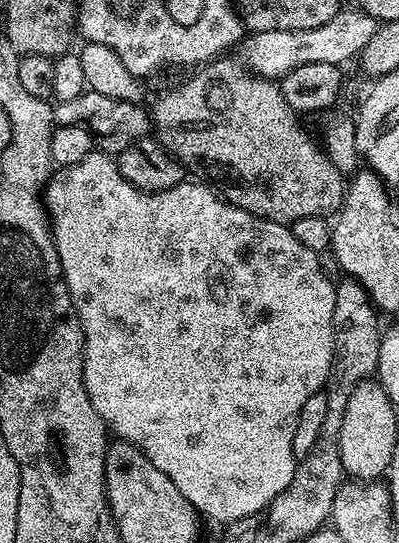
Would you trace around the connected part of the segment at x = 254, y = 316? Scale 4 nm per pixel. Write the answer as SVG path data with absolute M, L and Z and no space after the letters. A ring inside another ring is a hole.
M96 149L87 157L83 157L83 161L79 161L79 165L54 170L49 177L49 182L43 188L43 202L53 232L53 244L59 253L65 284L83 329L83 337L85 338L85 388L91 397L91 405L95 405L95 409L106 428L112 434L114 431L117 434L114 436L118 440L134 443L151 461L151 465L155 465L155 469L167 473L167 477L171 477L175 489L179 489L179 493L183 493L183 497L187 497L187 501L191 501L191 505L197 511L198 516L204 517L206 520L208 520L207 518L214 519L215 522L221 523L220 525L228 525L239 521L239 517L251 517L255 513L265 510L267 505L271 505L271 501L275 501L275 497L279 497L279 493L283 493L283 489L287 489L287 485L291 485L291 477L295 477L295 469L299 461L293 452L293 442L295 441L295 425L299 421L299 409L303 409L303 405L307 401L307 397L311 397L311 393L324 388L326 381L329 380L329 371L333 367L333 318L335 317L335 293L333 289L335 283L334 280L331 281L325 276L325 271L321 268L320 261L317 260L320 259L318 252L307 249L307 245L299 245L299 241L295 241L295 233L286 224L277 223L274 219L263 219L260 215L252 215L249 211L226 203L212 186L206 185L204 182L186 181L166 191L156 193L135 189L131 185L131 181L127 181L123 177L123 173L119 173L116 158Z

